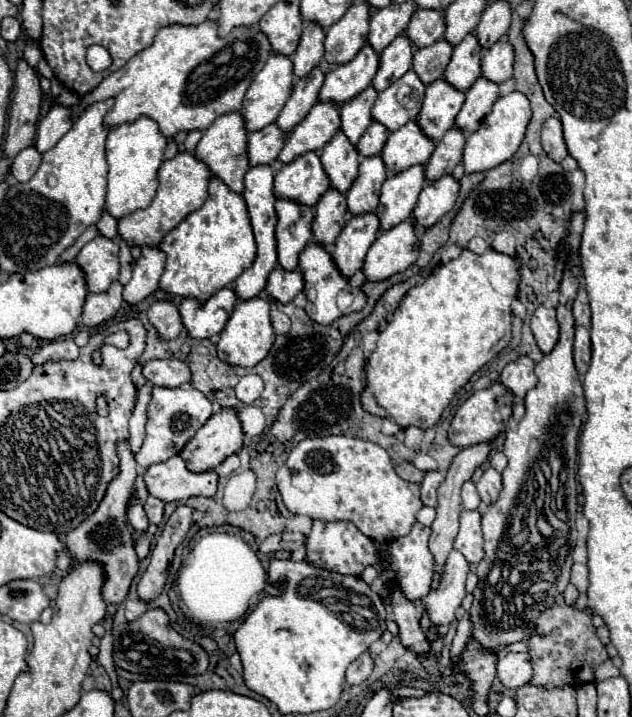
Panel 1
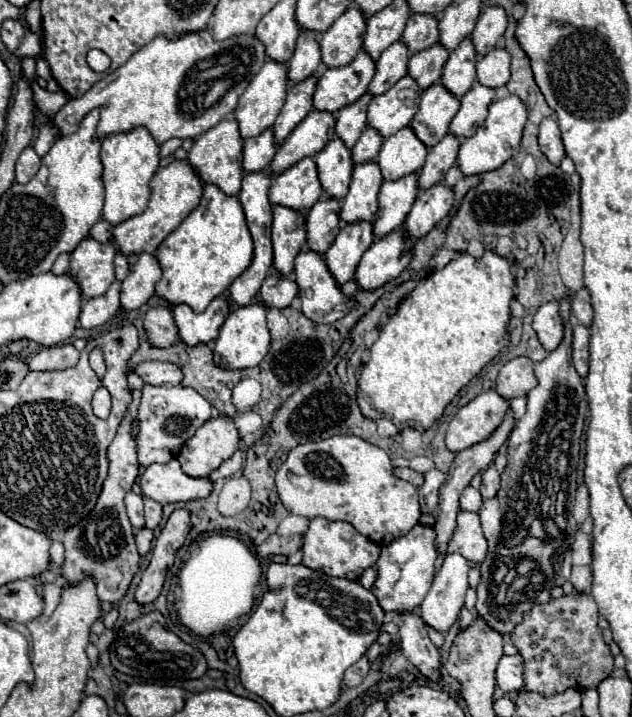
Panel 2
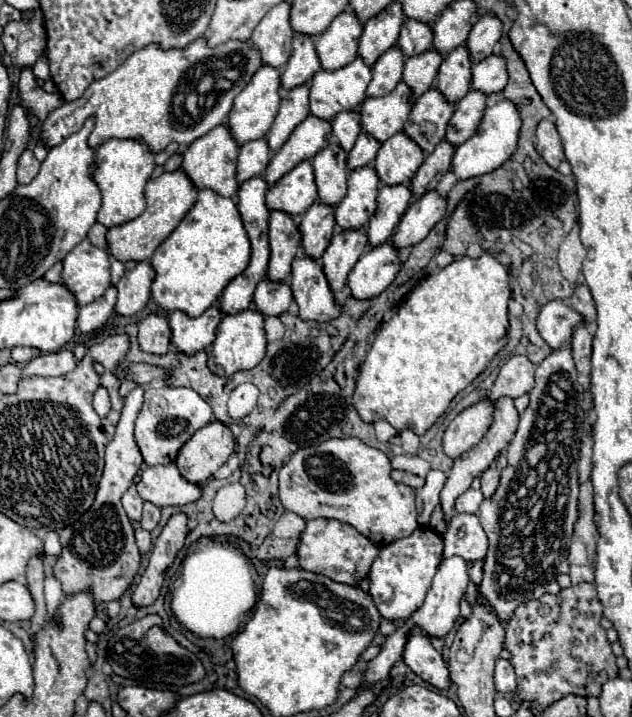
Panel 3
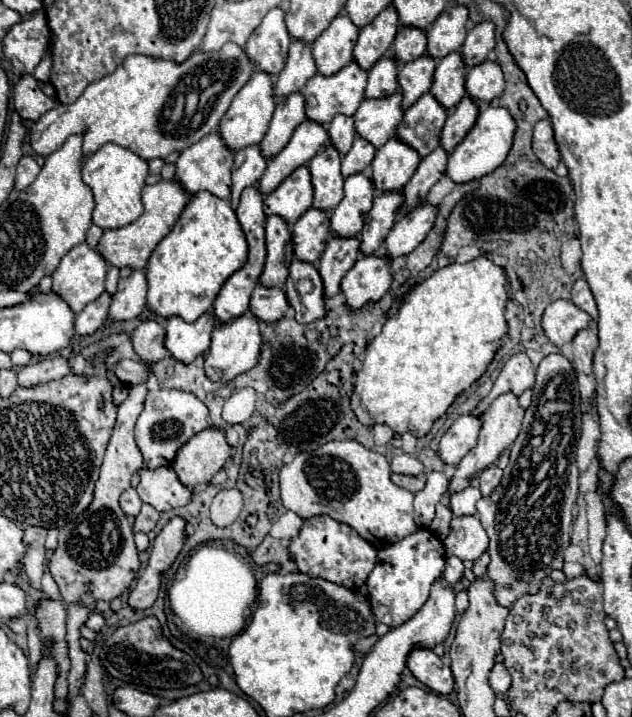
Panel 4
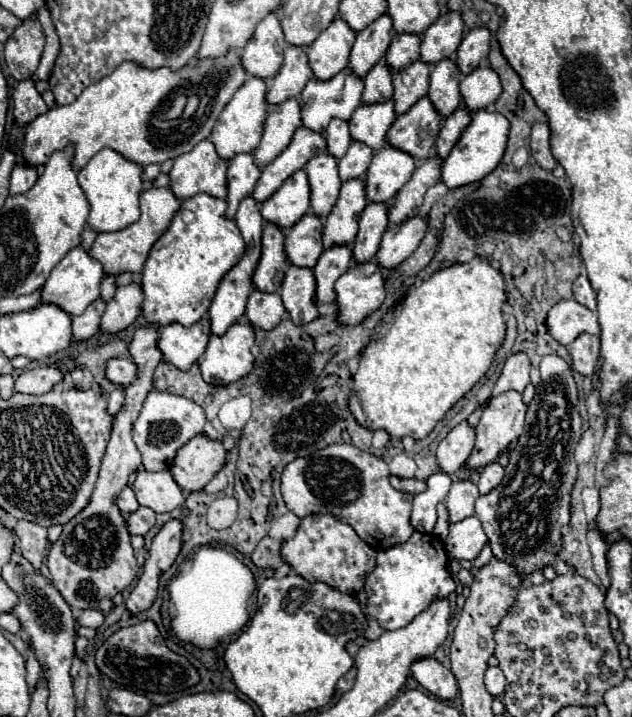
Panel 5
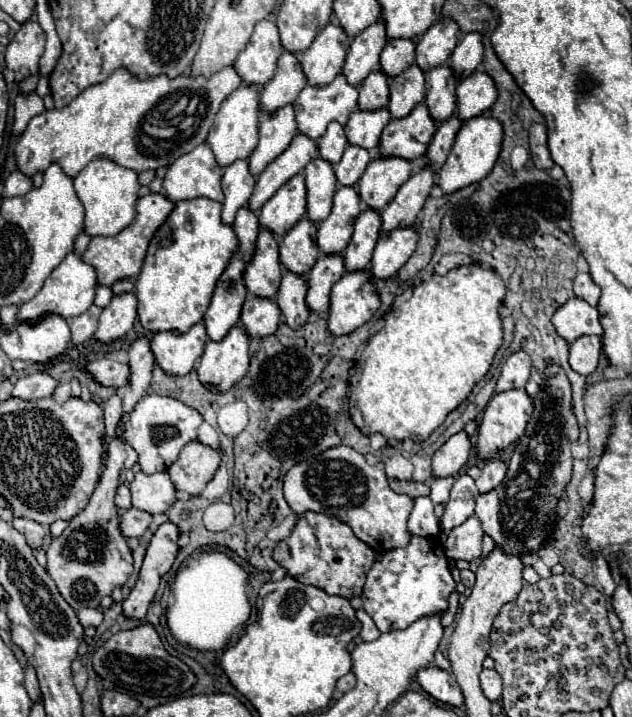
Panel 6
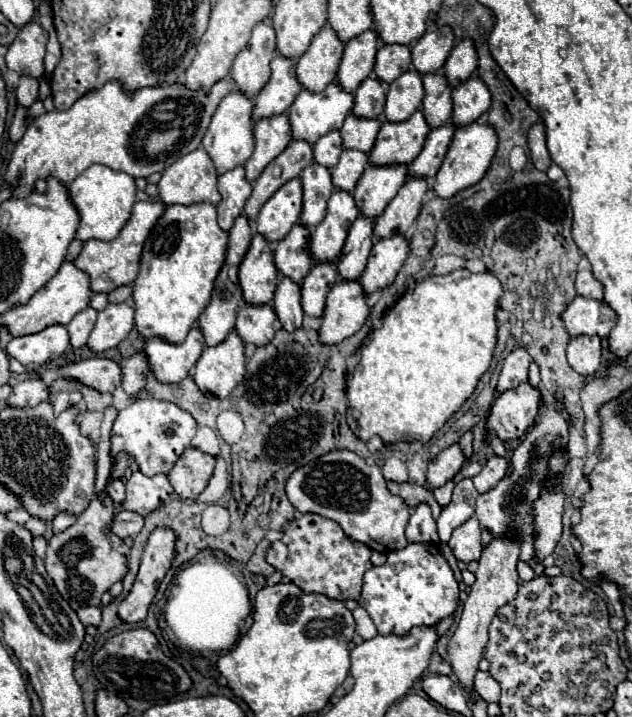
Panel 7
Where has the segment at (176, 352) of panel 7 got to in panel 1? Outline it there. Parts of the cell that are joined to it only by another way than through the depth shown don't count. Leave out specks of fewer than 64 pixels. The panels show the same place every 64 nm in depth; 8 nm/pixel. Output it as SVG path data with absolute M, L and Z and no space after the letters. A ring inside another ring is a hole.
M230 286L218 290L206 302L184 298L178 308L188 334L192 338L212 338L214 334L220 334L224 322L228 322L228 314L232 314L236 306L236 300L236 292Z

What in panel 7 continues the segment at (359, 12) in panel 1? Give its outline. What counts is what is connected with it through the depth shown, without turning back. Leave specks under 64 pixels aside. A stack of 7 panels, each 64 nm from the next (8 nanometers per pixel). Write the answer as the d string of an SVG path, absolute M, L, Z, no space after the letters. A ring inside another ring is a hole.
M326 24L314 36L310 48L296 62L296 74L300 84L310 92L324 90L338 74L342 52L344 42Z

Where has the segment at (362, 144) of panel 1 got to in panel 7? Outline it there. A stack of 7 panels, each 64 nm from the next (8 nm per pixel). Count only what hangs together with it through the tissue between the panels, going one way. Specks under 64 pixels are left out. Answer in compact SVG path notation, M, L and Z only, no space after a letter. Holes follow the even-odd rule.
M344 150L340 156L340 162L332 168L332 180L334 186L340 190L352 192L358 178L368 166L368 154L360 150Z

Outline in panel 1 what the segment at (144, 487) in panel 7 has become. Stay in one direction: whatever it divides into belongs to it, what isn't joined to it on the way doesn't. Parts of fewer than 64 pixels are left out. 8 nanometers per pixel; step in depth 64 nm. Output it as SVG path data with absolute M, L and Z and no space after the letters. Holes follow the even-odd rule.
M180 454L168 462L152 464L144 476L146 488L162 502L184 500L190 496L214 496L218 488L218 472L190 472Z

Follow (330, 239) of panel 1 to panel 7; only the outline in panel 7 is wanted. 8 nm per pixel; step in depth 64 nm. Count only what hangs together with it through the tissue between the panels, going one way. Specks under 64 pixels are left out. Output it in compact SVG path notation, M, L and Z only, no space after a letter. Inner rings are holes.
M294 224L290 234L280 240L274 248L274 262L280 274L292 278L294 282L302 282L308 270L312 268L312 254L308 250L310 230L302 224Z

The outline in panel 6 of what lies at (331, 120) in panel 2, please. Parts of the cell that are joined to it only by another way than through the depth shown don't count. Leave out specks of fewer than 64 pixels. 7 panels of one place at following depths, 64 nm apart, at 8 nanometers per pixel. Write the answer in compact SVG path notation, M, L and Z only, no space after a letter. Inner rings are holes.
M298 132L292 144L258 176L256 188L248 202L250 210L258 210L270 196L274 196L274 192L284 182L288 182L294 174L304 170L312 158L318 158L318 142Z

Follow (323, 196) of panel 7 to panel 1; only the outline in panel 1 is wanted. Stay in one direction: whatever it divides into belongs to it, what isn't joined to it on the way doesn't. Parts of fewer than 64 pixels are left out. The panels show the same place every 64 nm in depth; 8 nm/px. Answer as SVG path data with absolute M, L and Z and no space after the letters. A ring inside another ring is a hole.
M338 130L336 136L320 150L320 160L330 178L330 186L340 192L348 192L358 176L360 154L342 130Z

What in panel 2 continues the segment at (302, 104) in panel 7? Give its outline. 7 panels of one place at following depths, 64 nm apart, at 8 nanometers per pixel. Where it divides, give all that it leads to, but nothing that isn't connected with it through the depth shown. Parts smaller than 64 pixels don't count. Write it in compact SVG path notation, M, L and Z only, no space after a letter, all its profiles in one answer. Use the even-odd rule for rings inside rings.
M360 50L350 64L324 70L314 92L314 108L336 112L356 102L368 90L374 68L376 64L368 52Z

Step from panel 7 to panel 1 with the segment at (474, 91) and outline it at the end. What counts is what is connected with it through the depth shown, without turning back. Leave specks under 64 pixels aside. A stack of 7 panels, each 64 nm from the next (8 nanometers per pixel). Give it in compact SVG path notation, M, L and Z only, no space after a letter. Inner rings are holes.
M498 40L482 56L482 76L500 84L512 76L514 50L508 40Z

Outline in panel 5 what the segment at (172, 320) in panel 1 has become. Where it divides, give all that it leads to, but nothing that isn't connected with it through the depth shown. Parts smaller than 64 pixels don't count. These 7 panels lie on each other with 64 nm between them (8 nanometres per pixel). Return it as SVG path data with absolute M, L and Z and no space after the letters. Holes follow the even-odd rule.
M142 326L136 330L130 342L130 354L134 364L138 366L138 380L126 388L124 406L114 418L112 436L102 458L100 476L92 492L92 500L80 514L76 514L68 524L64 524L58 542L52 544L48 552L46 566L52 574L52 582L62 594L62 598L68 602L68 606L76 610L98 608L98 602L102 598L114 598L118 592L126 590L138 574L138 562L130 544L128 524L122 518L120 508L116 506L116 498L118 492L128 486L128 476L136 472L142 464L140 452L132 442L132 422L138 418L144 398L152 388L152 372L162 362L162 354L156 346L158 338L160 332L156 326Z

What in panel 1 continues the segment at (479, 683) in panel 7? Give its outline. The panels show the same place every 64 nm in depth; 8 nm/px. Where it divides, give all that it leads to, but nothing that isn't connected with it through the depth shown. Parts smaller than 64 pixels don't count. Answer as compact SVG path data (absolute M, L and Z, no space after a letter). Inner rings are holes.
M504 652L498 656L498 678L506 688L520 688L532 680L532 662L526 652Z

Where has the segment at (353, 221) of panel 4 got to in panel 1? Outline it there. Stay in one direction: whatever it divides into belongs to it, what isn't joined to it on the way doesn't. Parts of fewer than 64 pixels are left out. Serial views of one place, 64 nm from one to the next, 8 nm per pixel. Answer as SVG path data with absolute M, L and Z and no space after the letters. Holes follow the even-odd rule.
M368 156L360 162L358 178L354 180L352 188L348 190L348 210L350 214L366 214L374 212L380 198L382 182L386 180L388 172L384 160L380 156Z

